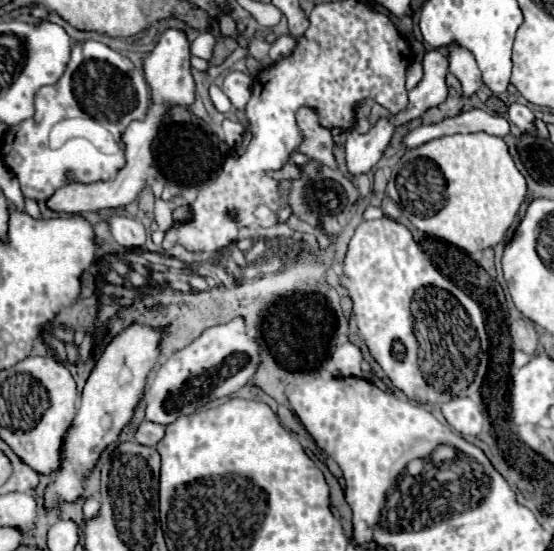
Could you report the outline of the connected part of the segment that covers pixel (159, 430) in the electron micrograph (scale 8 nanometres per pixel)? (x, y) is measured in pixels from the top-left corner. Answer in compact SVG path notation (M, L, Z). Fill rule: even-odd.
M142 421L136 431L136 441L140 445L148 445L148 447L154 447L162 437L164 437L164 427L158 423L152 423L152 421Z

